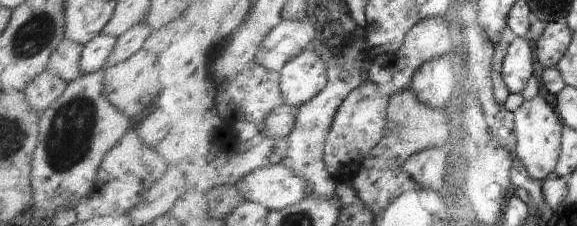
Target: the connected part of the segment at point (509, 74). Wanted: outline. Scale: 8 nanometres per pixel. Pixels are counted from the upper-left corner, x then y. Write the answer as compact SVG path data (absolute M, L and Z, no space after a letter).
M518 37L510 45L508 56L505 58L502 78L512 94L522 94L528 81L534 75L535 44L526 38Z

